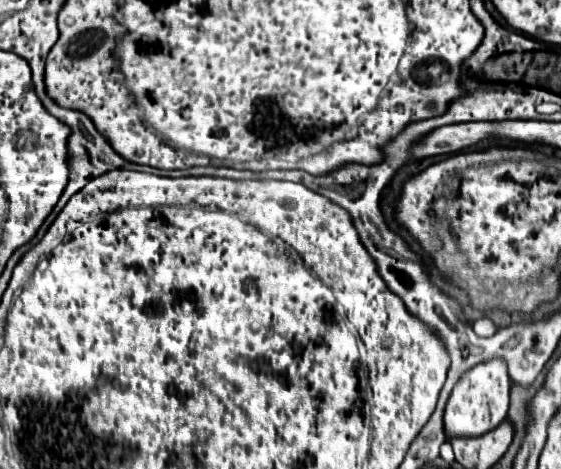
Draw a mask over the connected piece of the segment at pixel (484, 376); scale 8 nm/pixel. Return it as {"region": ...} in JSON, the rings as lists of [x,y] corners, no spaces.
{"region":[[[489,360],[489,364],[479,364],[477,368],[471,368],[461,378],[461,384],[453,388],[453,394],[445,408],[447,438],[477,436],[477,434],[485,434],[497,428],[507,418],[509,390],[511,390],[511,384],[509,384],[507,368],[505,364],[501,364],[501,360]]]}

